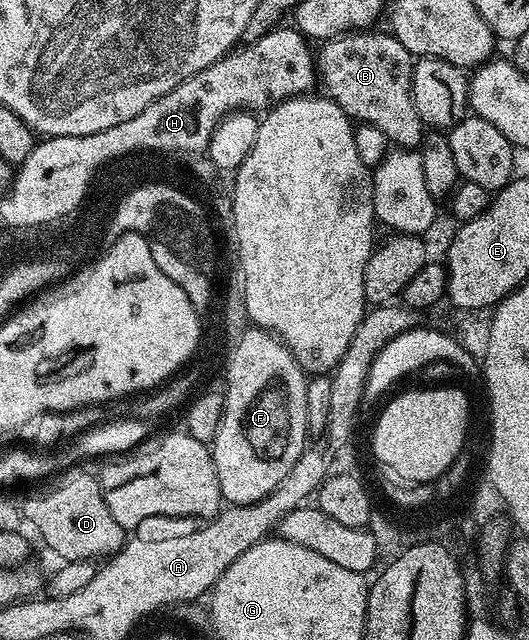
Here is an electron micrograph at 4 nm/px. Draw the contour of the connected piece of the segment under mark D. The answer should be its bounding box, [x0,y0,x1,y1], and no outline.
[21,467,125,561]

